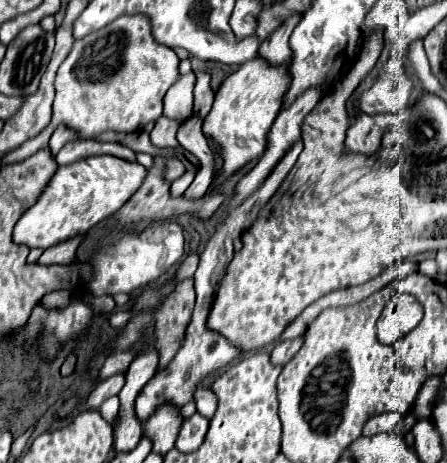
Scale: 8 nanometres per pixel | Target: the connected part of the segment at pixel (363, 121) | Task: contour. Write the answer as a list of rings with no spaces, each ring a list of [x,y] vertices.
[[[359,114],[355,124],[347,130],[347,140],[345,146],[351,152],[361,152],[361,154],[375,154],[381,146],[381,138],[391,126],[391,116],[389,114]]]

